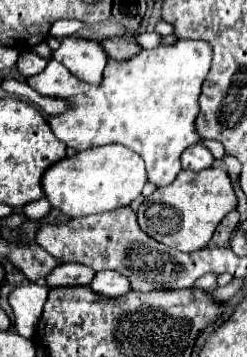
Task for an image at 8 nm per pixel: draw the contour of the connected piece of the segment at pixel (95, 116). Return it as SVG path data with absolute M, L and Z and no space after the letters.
M182 39L176 41L174 45L158 45L156 49L142 51L138 57L116 63L108 61L104 69L104 79L102 85L88 85L80 79L76 79L62 63L58 61L48 61L46 69L34 77L28 77L28 85L36 89L40 95L48 97L62 97L72 103L72 107L58 117L50 117L48 123L54 129L54 135L66 143L68 147L76 151L84 151L90 147L98 145L108 145L108 143L120 143L136 151L148 171L148 181L156 183L158 187L164 187L176 179L176 175L182 171L180 167L180 155L188 145L194 145L200 141L198 131L196 131L196 115L198 115L198 97L200 97L200 87L210 71L210 45L206 41L194 41L194 39Z

